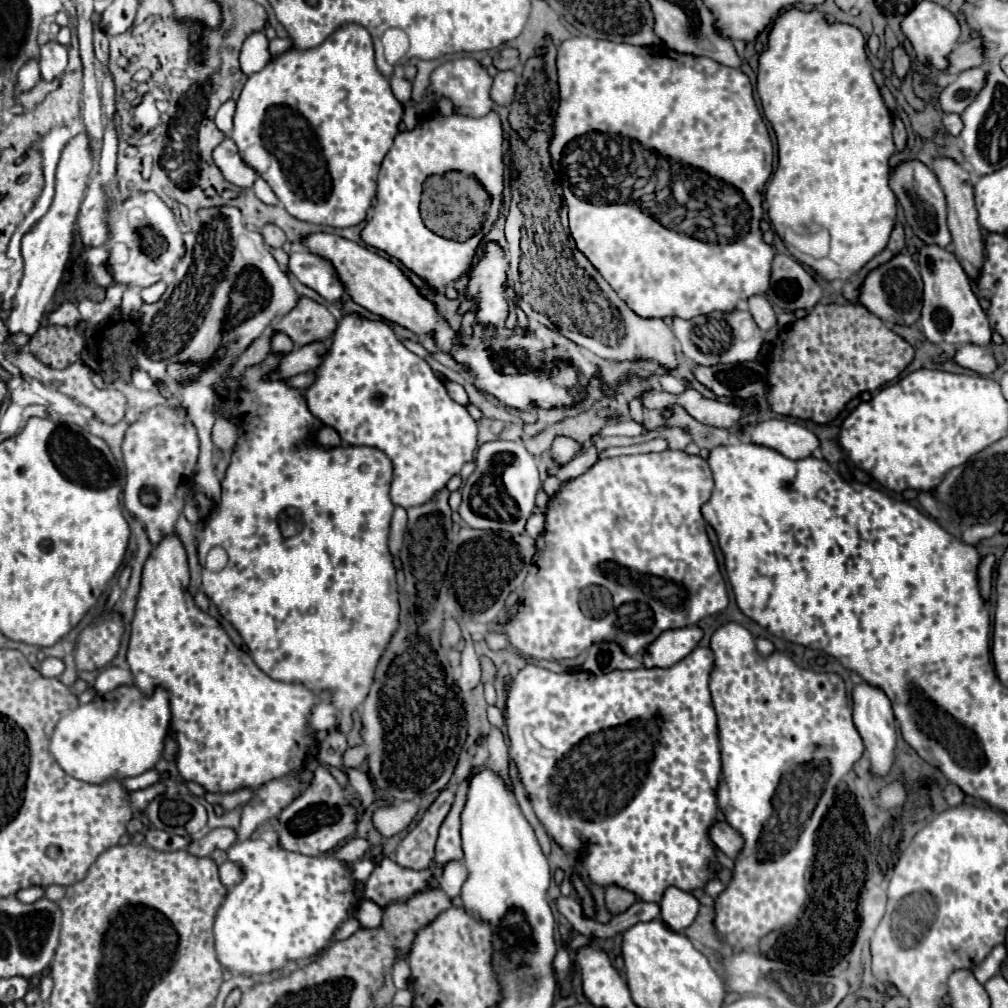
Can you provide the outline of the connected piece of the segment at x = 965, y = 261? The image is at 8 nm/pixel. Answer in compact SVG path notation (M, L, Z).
M936 157L932 161L932 171L938 177L938 183L946 195L948 203L948 229L952 233L952 253L956 255L958 263L964 267L970 279L976 279L976 273L980 273L980 261L984 261L984 241L978 225L978 213L974 205L974 185L972 175L958 165L950 157Z

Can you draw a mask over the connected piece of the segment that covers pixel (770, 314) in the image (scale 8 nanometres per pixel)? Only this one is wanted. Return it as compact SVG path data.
M752 295L752 297L748 297L746 305L748 305L748 311L752 313L752 317L758 323L758 327L760 327L762 333L766 333L768 329L772 329L776 325L774 309L772 309L772 305L768 303L768 299L764 295Z

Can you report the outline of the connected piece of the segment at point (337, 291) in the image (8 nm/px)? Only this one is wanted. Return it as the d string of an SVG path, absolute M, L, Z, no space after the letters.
M292 251L288 259L288 271L300 279L300 283L312 287L326 301L340 301L344 293L342 281L336 277L332 263L316 257L310 251Z

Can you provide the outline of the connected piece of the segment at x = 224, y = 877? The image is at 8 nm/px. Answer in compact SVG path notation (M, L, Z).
M226 861L226 863L220 865L220 881L226 887L234 887L242 877L244 877L242 875L242 869L234 861Z

